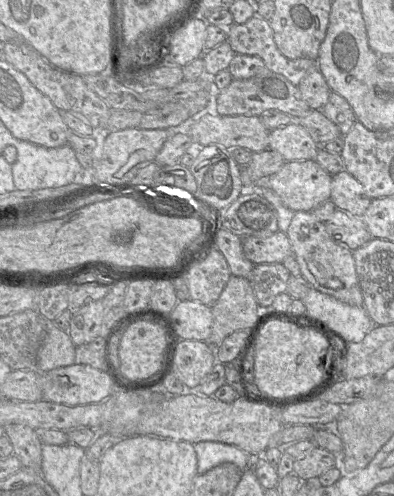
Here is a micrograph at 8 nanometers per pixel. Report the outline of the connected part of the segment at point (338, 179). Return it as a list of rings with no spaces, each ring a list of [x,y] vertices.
[[[347,171],[332,176],[330,200],[337,209],[362,217],[372,199],[364,187]]]

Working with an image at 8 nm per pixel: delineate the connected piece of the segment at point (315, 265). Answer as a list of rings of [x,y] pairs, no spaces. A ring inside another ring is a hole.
[[[306,211],[294,212],[286,231],[301,276],[316,290],[353,306],[363,306],[363,294],[356,273],[353,251],[336,243],[327,233],[324,222]]]

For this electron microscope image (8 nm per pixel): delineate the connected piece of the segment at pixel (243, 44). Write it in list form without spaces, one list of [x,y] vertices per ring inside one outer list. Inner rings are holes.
[[[254,15],[244,24],[231,25],[226,40],[236,54],[257,56],[266,68],[283,75],[290,83],[298,86],[313,70],[318,70],[317,59],[286,58],[277,48],[269,21]]]

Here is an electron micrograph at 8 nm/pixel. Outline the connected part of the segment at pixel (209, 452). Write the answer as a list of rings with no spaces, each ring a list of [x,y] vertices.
[[[201,441],[193,445],[197,455],[197,474],[203,474],[225,462],[234,463],[242,473],[250,464],[252,467],[254,456],[235,445],[216,441]]]

